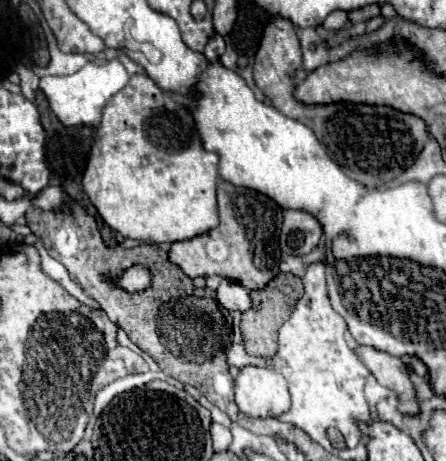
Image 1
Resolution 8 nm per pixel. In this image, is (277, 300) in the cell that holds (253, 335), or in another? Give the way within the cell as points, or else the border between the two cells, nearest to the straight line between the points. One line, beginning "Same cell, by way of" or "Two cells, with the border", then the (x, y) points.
Same cell, by way of (262, 317)

